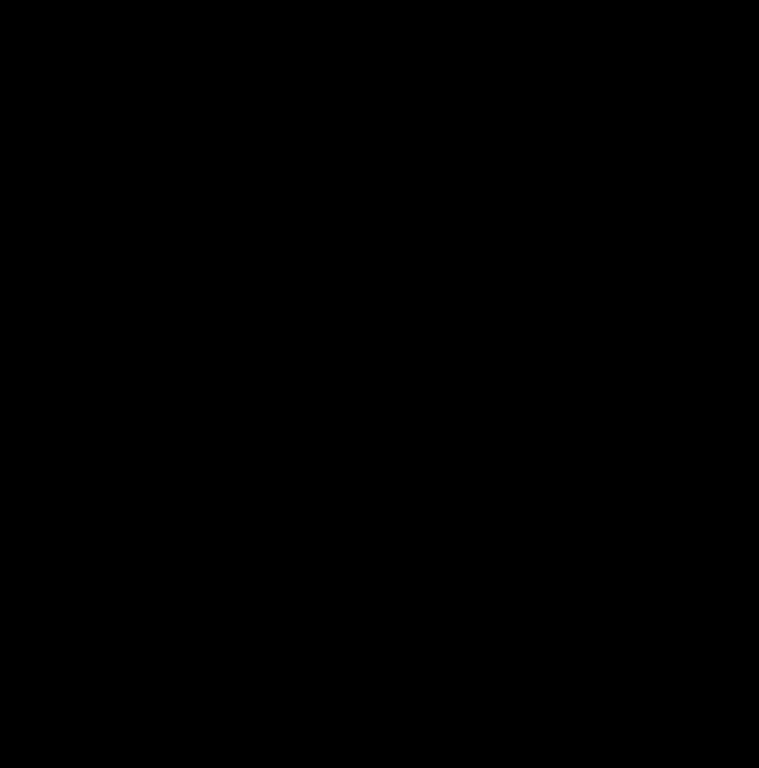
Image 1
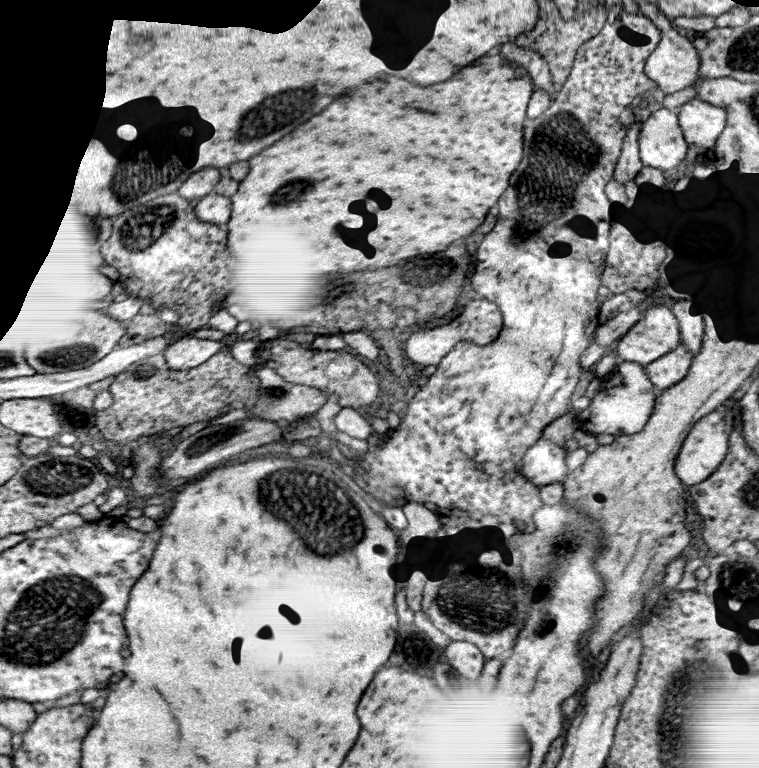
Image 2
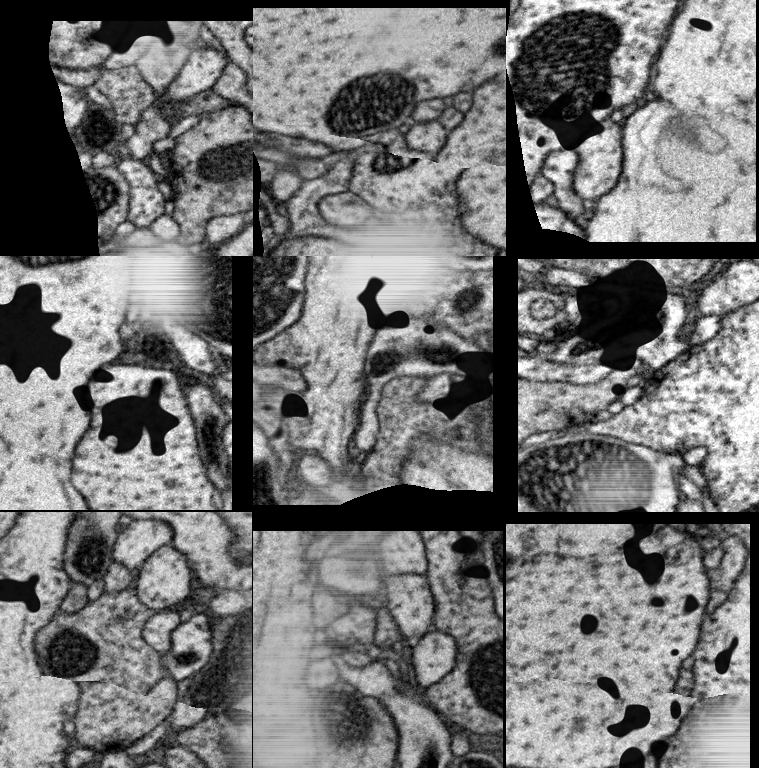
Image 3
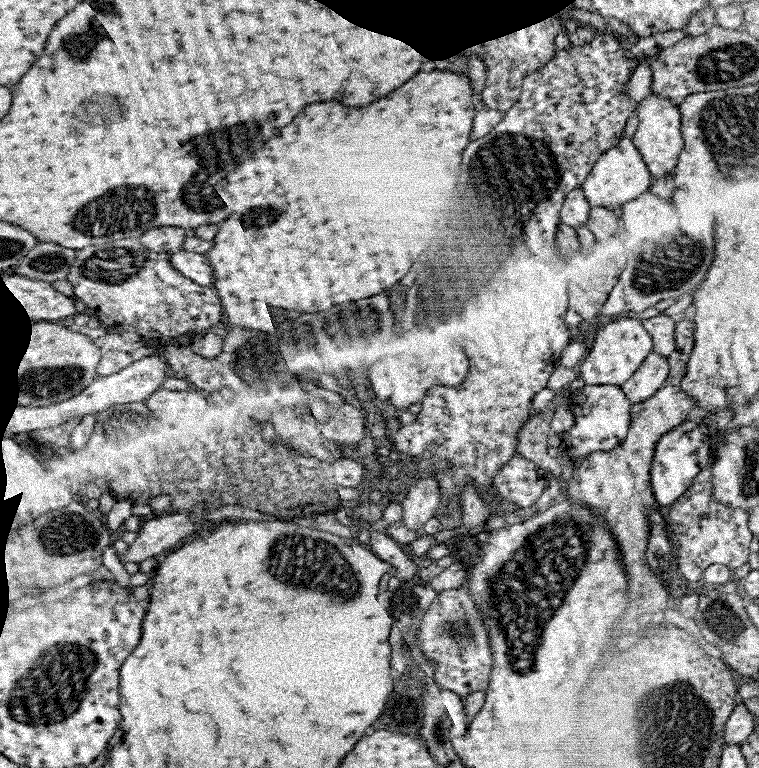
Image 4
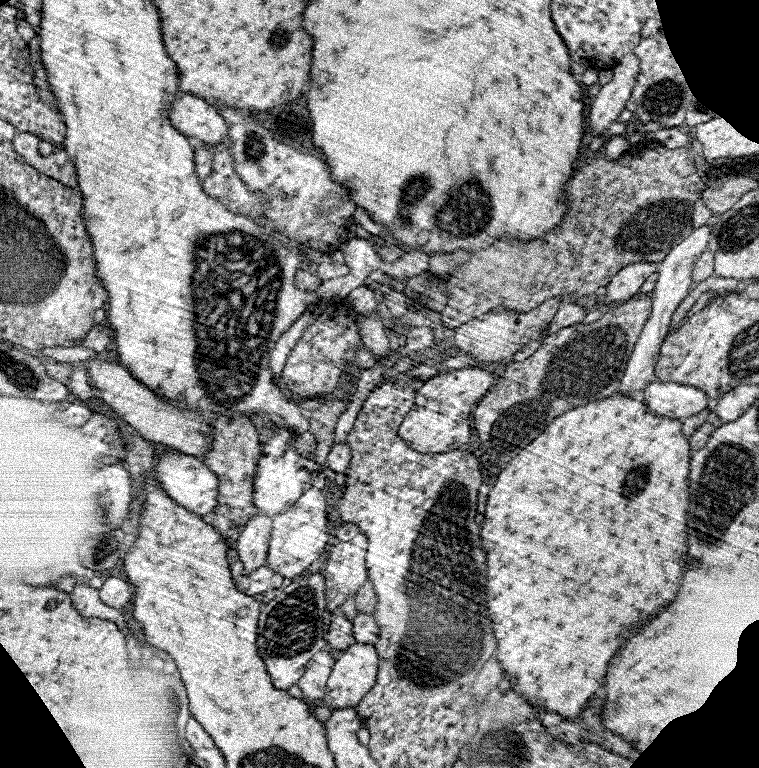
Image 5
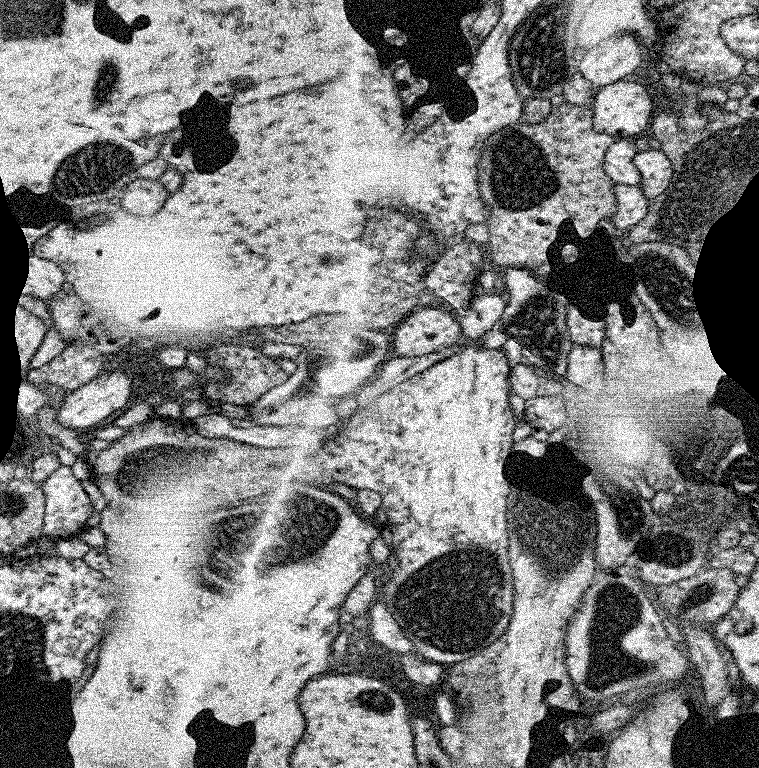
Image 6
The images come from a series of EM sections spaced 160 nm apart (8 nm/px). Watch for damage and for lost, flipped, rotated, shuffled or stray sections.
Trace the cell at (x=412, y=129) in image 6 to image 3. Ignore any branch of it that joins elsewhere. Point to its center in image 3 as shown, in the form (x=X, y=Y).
(x=720, y=581)

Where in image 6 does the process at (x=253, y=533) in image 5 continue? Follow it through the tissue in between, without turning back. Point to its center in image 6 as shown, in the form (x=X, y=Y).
(x=585, y=371)

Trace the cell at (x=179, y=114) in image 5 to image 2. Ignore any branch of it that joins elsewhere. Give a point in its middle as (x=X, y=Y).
(x=466, y=659)

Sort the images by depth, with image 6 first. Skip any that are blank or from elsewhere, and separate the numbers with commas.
6, 3, 2, 4, 5

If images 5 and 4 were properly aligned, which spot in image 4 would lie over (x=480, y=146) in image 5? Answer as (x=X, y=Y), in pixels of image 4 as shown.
(x=262, y=584)

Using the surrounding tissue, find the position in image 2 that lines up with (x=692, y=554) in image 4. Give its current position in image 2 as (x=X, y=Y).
(x=714, y=527)

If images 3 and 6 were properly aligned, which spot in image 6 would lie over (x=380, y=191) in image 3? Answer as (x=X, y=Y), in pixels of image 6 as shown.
(x=67, y=254)

